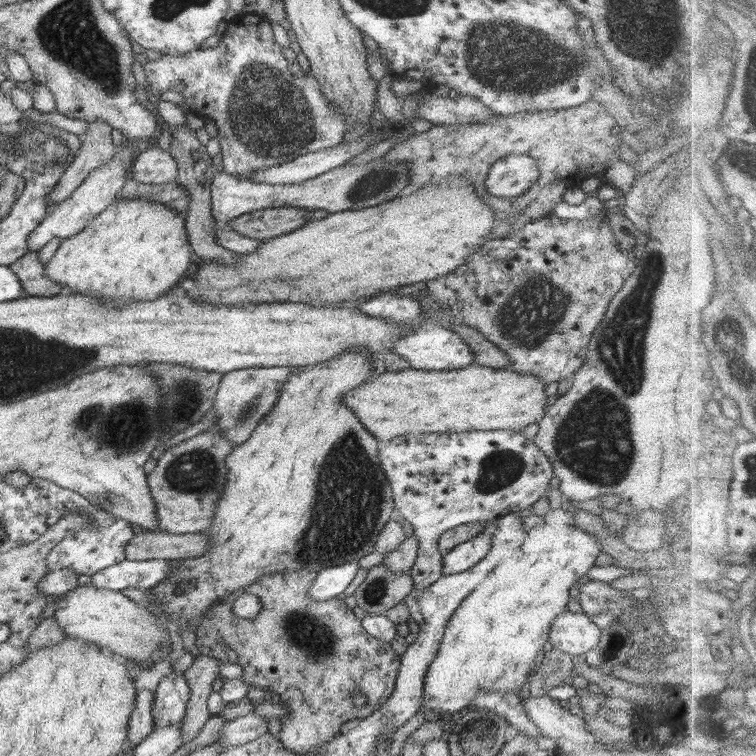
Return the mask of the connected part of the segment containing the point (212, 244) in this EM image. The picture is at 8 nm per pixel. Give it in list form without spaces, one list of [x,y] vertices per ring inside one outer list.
[[[166,122],[162,129],[168,127],[173,134],[172,144],[168,152],[176,159],[179,171],[175,181],[185,188],[189,194],[189,205],[185,219],[186,233],[196,256],[203,260],[220,262],[220,264],[238,264],[240,256],[216,243],[214,230],[228,230],[227,223],[222,225],[212,216],[211,209],[211,181],[215,172],[215,166],[212,165],[212,157],[208,154],[207,148],[200,143],[196,137],[195,130],[191,129],[186,123],[180,126],[170,126]]]

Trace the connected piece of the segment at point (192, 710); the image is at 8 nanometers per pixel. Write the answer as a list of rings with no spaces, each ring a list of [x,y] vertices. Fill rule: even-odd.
[[[200,654],[199,657],[194,657],[192,665],[184,672],[184,678],[187,680],[190,692],[189,699],[186,707],[186,714],[180,725],[180,731],[184,733],[184,740],[182,745],[188,744],[188,742],[196,739],[196,736],[204,728],[208,719],[212,717],[210,710],[208,710],[208,699],[210,693],[213,691],[212,683],[219,677],[220,672],[218,669],[219,662],[218,658],[214,658],[208,655]]]

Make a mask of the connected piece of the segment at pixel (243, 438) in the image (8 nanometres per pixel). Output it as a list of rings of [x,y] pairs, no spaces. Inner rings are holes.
[[[288,366],[245,367],[243,370],[224,374],[213,407],[208,414],[210,417],[218,418],[216,426],[219,434],[229,440],[233,446],[240,446],[246,442],[254,432],[254,426],[258,426],[258,422],[262,422],[271,408],[274,408],[280,388],[294,374],[294,370],[296,368]]]

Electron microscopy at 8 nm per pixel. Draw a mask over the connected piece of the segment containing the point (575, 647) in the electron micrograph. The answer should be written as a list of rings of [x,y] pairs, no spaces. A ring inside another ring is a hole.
[[[565,608],[553,620],[547,642],[574,657],[592,650],[599,643],[600,637],[601,628],[590,616],[572,613]]]

